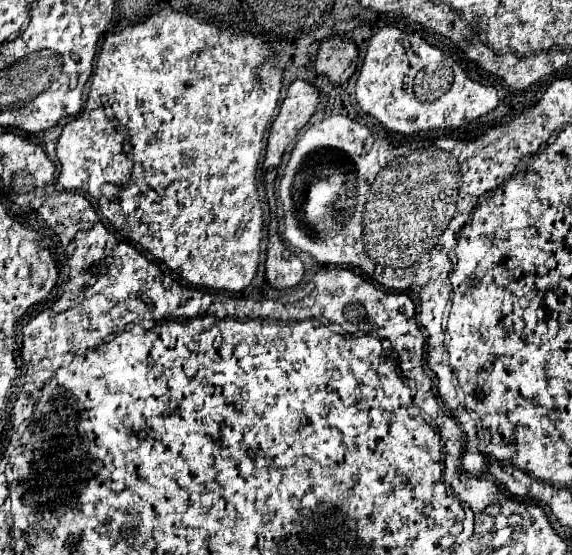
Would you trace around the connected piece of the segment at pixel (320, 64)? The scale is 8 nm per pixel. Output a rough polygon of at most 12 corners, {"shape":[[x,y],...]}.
{"shape":[[333,34],[321,42],[315,70],[341,86],[359,62],[357,46]]}

